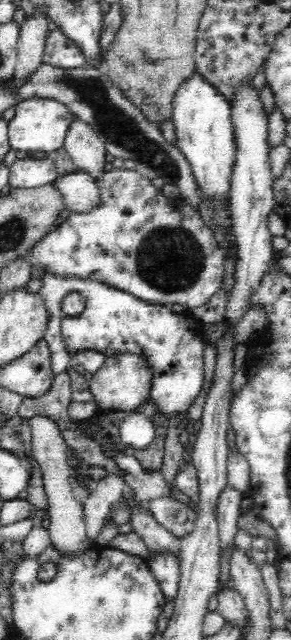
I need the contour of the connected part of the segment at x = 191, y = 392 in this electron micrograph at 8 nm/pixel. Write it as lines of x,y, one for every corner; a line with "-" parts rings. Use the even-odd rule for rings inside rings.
44,274
39,295
66,296
69,292
79,292
85,297
83,312
74,317
64,316
61,321
61,337
72,362
83,351
95,351
105,358
123,353
145,357
151,369
148,401
167,421
176,414
185,416
203,388
203,324
193,323
188,315
174,313
165,305
145,302
93,279

